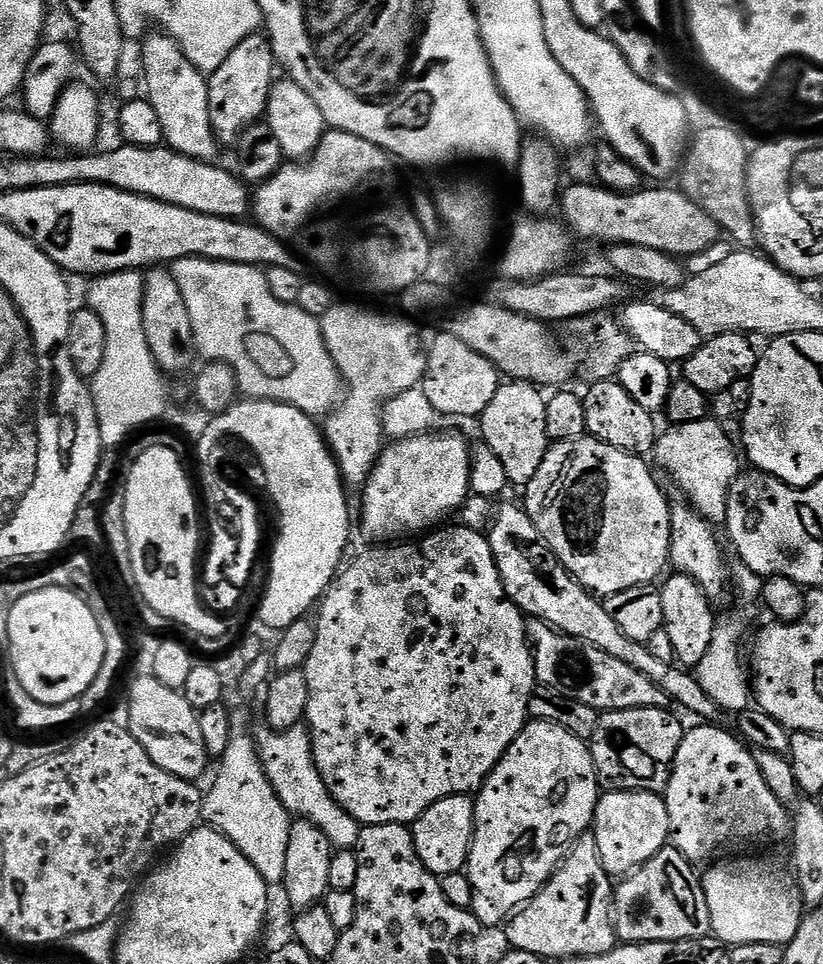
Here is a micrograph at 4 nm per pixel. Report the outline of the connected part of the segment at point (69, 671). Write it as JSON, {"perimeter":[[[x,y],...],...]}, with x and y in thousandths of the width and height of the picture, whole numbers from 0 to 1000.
{"perimeter":[[[86,610],[46,612],[22,620],[22,624],[13,627],[9,635],[10,668],[15,671],[15,689],[19,692],[17,701],[36,724],[52,730],[79,730],[98,725],[122,704],[131,679],[129,662],[114,633],[96,614],[89,614]]]}

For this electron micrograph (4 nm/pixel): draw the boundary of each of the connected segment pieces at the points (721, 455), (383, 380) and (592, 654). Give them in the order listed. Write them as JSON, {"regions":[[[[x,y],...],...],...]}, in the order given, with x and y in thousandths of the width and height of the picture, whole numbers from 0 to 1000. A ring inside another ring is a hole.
{"regions":[[[[860,433],[853,438],[810,443],[810,447],[798,453],[795,474],[819,496],[841,526],[866,544],[874,544],[883,538],[886,508],[902,484],[886,452],[868,436]]],[[[408,313],[401,322],[396,322],[394,328],[388,329],[396,363],[403,374],[408,377],[417,397],[422,399],[416,418],[392,437],[391,447],[408,475],[408,482],[413,484],[413,493],[417,494],[419,503],[424,507],[441,507],[447,501],[447,493],[452,490],[452,484],[462,476],[462,471],[469,464],[464,430],[467,420],[493,405],[507,401],[515,393],[515,385],[520,379],[516,358],[510,358],[510,349],[504,340],[507,337],[499,331],[486,328],[470,328],[467,324],[451,324],[447,320],[436,320],[433,315]]],[[[659,643],[640,644],[646,686],[651,692],[651,709],[662,714],[677,714],[712,732],[722,732],[730,741],[772,734],[812,734],[814,727],[804,712],[795,712],[785,699],[761,691],[751,683],[727,674],[721,668],[696,660],[687,660]]]]}

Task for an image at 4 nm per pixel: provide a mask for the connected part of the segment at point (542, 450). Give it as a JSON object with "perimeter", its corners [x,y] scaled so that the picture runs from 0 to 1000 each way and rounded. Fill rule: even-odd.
{"perimeter":[[[622,394],[609,397],[605,409],[591,421],[591,425],[581,433],[583,448],[588,451],[587,460],[610,478],[615,488],[618,503],[639,504],[654,492],[654,483],[659,483],[659,475],[663,475],[668,457],[663,446],[662,408],[652,399],[640,394]]]}

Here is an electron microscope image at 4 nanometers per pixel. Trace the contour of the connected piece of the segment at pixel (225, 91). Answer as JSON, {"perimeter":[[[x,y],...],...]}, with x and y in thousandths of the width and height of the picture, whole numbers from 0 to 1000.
{"perimeter":[[[307,35],[294,39],[275,64],[265,68],[253,80],[253,101],[255,102],[255,127],[269,150],[286,150],[292,140],[305,133],[326,115],[326,95],[338,75],[338,63],[330,54],[330,43],[321,35]]]}

